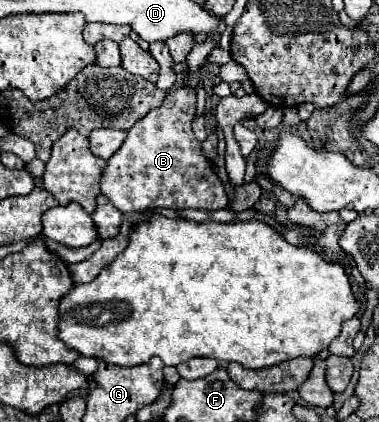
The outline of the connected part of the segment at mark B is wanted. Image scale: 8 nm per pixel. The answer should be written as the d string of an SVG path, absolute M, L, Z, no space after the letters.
M191 87L171 89L163 105L139 119L127 131L123 145L107 159L99 181L101 195L105 195L121 213L161 207L207 211L227 207L227 193L191 131L195 103L197 99Z

